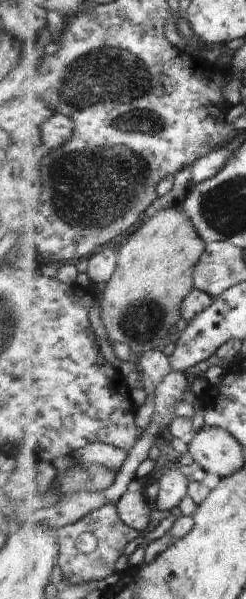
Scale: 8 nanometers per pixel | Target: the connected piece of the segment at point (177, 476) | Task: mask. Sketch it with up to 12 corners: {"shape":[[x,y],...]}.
{"shape":[[178,469],[159,481],[158,509],[172,510],[188,496],[191,477]]}

